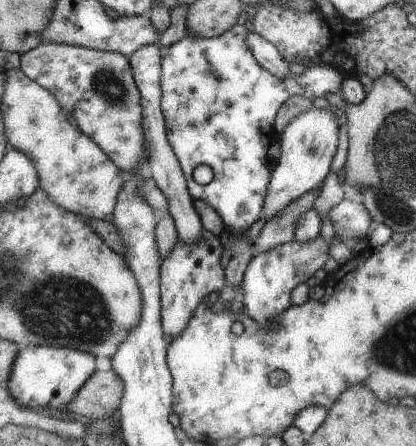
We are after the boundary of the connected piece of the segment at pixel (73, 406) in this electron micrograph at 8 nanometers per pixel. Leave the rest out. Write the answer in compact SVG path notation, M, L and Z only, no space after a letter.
M111 370L94 371L75 392L73 400L63 406L63 411L89 419L107 418L119 409L121 390L123 384L117 374Z

